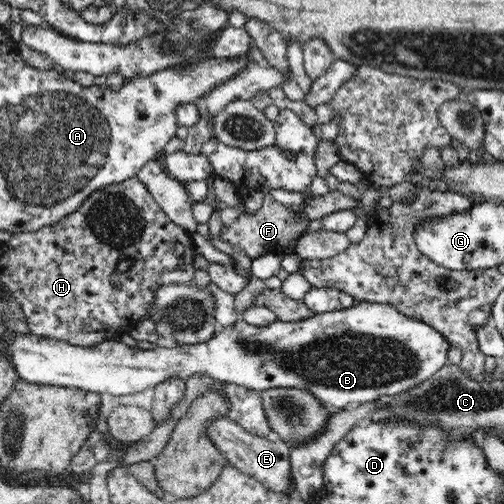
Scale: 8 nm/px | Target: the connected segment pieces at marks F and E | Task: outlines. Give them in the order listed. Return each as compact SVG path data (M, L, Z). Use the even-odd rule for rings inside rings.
M265 194L258 212L253 215L246 212L241 213L236 222L221 228L220 236L221 240L235 246L238 252L241 250L251 260L266 253L283 256L292 252L289 250L289 244L296 242L302 234L305 234L306 226L310 221L311 219L302 213L302 210L295 210L292 206L278 203L271 194Z
M227 416L212 419L209 423L206 435L212 444L216 445L216 449L220 450L228 464L240 469L244 474L254 477L264 487L277 493L286 493L290 498L296 497L298 499L298 495L293 492L293 486L291 486L291 464L289 461L291 448L275 437L267 439L248 434L236 421L232 421Z

